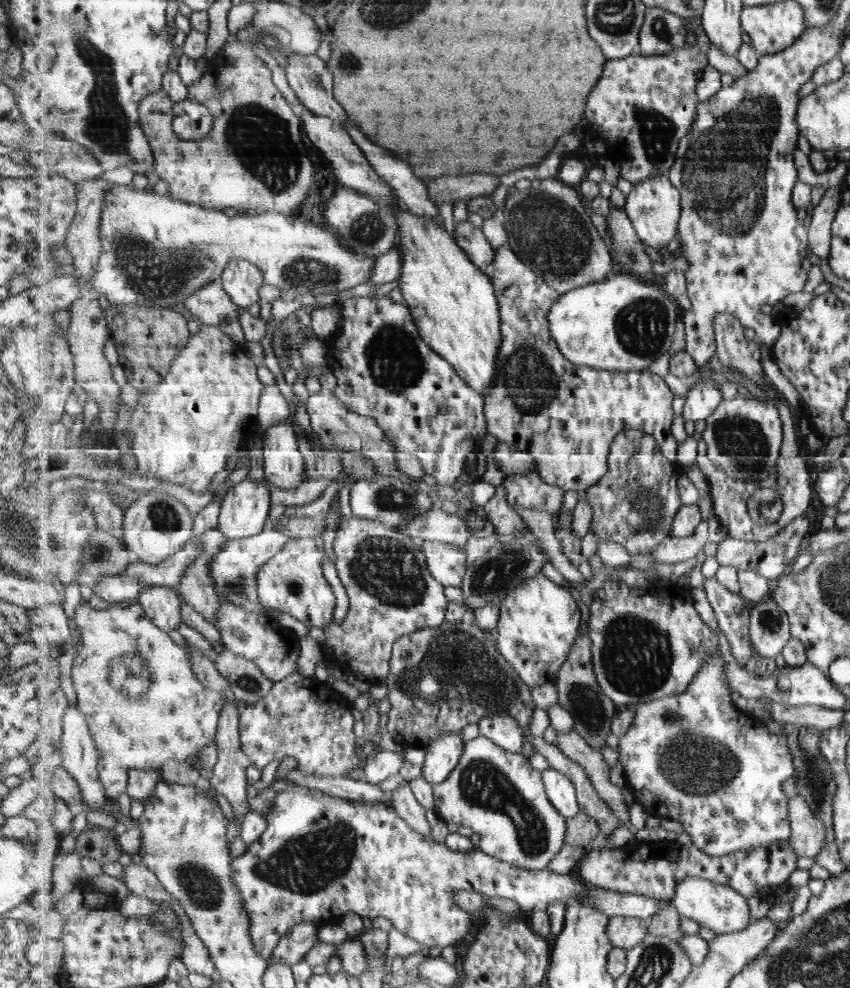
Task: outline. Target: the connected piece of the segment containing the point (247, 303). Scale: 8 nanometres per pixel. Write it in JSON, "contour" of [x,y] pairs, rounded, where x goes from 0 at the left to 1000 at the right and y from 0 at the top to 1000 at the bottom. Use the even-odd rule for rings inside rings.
{"contour":[[[281,262],[267,269],[261,281],[265,296],[272,300],[272,305],[284,311],[284,314],[292,315],[298,308],[305,304],[305,291],[312,287],[309,274],[293,263]]]}

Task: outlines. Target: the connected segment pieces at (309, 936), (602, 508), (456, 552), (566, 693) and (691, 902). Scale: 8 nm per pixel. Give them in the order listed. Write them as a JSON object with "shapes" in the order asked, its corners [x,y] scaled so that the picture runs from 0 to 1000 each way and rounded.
{"shapes":[[[[355,933],[346,937],[322,960],[322,965],[315,972],[316,977],[322,978],[327,974],[334,974],[334,976],[344,979],[356,972],[364,962],[375,955],[373,950],[373,940],[375,938],[378,937],[368,933]]],[[[742,433],[724,442],[715,472],[715,479],[702,490],[682,499],[700,515],[694,533],[700,549],[726,549],[742,562],[766,563],[791,544],[794,523],[805,511],[795,491],[799,472],[779,459],[768,439]]],[[[500,548],[496,558],[501,562],[506,578],[522,593],[544,592],[548,582],[549,561],[527,550]]],[[[693,632],[686,642],[681,642],[678,647],[676,658],[668,662],[669,666],[655,681],[653,690],[658,697],[658,712],[674,724],[679,742],[700,759],[706,760],[714,756],[714,746],[720,743],[719,727],[724,723],[726,714],[709,700],[702,688],[696,669],[696,648],[692,638]]],[[[808,889],[794,901],[791,912],[804,928],[813,929],[825,937],[839,941],[846,947],[871,942],[887,932],[884,929],[884,921],[881,921],[879,910],[878,907],[872,906],[858,897],[829,890]]]]}

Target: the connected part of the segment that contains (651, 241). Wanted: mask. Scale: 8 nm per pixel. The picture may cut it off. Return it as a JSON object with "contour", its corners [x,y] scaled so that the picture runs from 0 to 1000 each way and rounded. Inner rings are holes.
{"contour":[[[786,176],[744,187],[744,192],[735,200],[735,212],[745,224],[749,237],[762,249],[781,256],[795,243],[802,218],[802,200],[799,191],[788,183]]]}

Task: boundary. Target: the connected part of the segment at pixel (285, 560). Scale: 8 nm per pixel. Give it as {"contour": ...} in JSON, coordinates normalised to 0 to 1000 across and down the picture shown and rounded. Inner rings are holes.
{"contour":[[[366,545],[345,546],[340,552],[333,554],[333,559],[318,565],[304,579],[304,602],[311,615],[319,615],[326,619],[336,619],[362,635],[373,634],[381,638],[392,631],[392,619],[396,613],[396,605],[387,587],[380,581],[380,561],[375,559],[373,551]]]}

